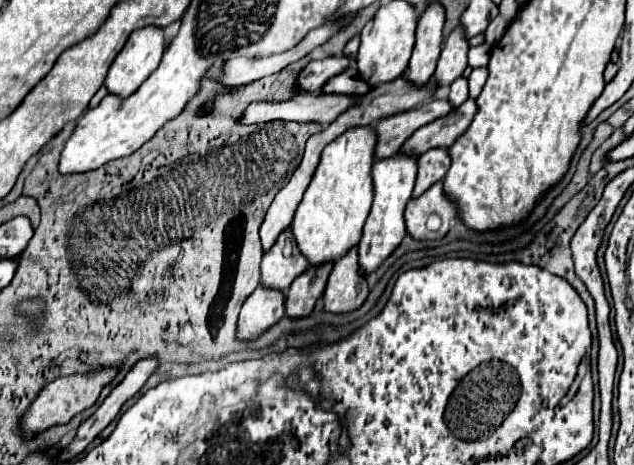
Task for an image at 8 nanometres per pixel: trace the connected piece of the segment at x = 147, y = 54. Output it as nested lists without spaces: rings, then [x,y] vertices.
[[[144,26],[144,28],[136,30],[134,34],[130,34],[128,42],[124,44],[124,48],[120,50],[120,54],[116,56],[116,60],[112,62],[112,66],[108,70],[108,76],[106,76],[106,82],[104,82],[108,92],[110,94],[118,94],[122,98],[126,98],[132,92],[136,92],[138,86],[142,82],[146,82],[148,76],[158,68],[164,48],[166,48],[164,28],[160,28],[160,26]]]

